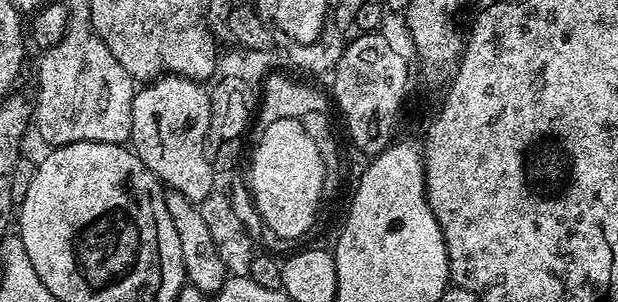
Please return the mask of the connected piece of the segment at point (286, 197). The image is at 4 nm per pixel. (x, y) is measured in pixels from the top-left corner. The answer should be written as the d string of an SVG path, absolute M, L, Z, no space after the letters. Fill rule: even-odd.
M298 119L273 121L273 125L262 128L258 132L259 144L251 155L251 179L249 188L256 208L263 220L264 228L272 231L279 239L299 239L315 223L315 214L319 211L319 203L323 199L323 162L317 145L313 145L313 137L305 133L305 125Z

